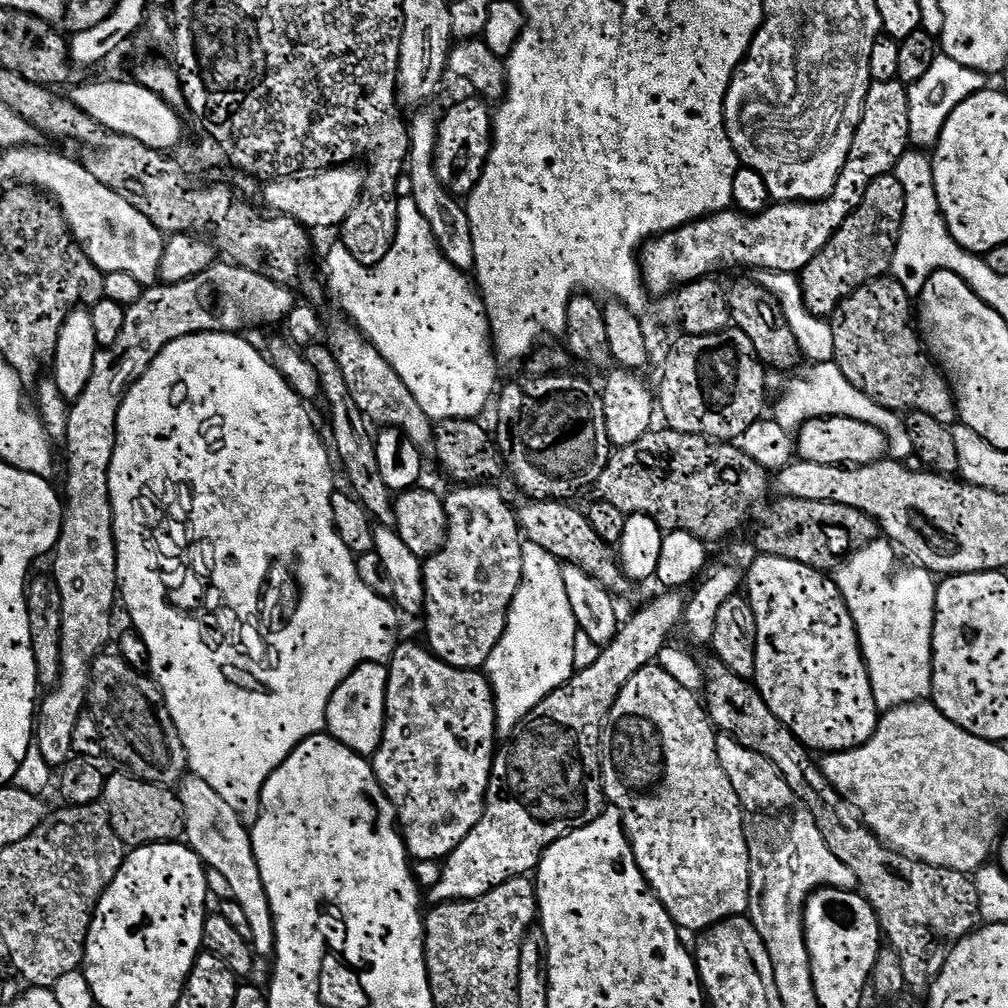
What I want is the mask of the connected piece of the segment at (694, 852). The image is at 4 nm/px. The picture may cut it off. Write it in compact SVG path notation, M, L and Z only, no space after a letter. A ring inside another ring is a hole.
M649 666L638 670L638 674L634 674L634 678L626 682L626 686L622 686L614 706L608 712L608 719L602 733L600 773L604 779L605 801L620 811L624 831L628 833L628 840L634 850L634 858L646 882L652 887L653 894L660 899L676 927L685 933L700 934L705 929L712 928L733 916L744 916L750 902L750 854L748 853L748 839L744 833L744 811L734 786L730 786L730 778L726 778L726 770L722 770L718 762L717 735L717 729L713 728L712 719L708 717L707 707L702 703L701 697L695 692L686 690L686 686L681 686L679 682L674 682L674 678L670 678L670 674L666 674L666 670L662 670L659 666Z

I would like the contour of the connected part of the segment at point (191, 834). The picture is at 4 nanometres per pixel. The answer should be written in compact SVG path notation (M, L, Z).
M188 774L178 785L178 795L184 807L183 839L195 850L211 871L222 874L230 885L232 899L242 906L253 930L251 945L257 957L271 957L276 946L274 918L270 910L270 898L266 898L266 886L262 886L262 874L254 858L252 833L245 817L240 816L202 778Z

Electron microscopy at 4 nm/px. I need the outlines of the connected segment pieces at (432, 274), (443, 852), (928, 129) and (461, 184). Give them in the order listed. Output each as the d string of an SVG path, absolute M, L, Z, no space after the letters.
M411 198L401 199L398 206L398 230L392 249L377 264L359 264L344 244L333 244L332 260L324 264L324 272L328 275L326 292L340 303L344 311L341 313L363 332L364 337L376 347L378 354L382 354L382 358L394 366L398 378L406 382L410 394L418 398L418 406L426 410L431 420L477 419L481 415L479 412L487 406L488 399L490 404L498 388L498 357L490 347L492 331L488 325L488 315L484 309L484 300L469 273L455 268L440 253L440 247L430 230L430 222L422 218L422 210L418 210Z
M397 643L388 670L388 689L386 690L386 710L384 711L384 740L380 743L380 749L371 757L370 763L376 771L378 782L382 790L387 794L388 800L396 808L399 827L402 829L404 844L408 847L408 855L413 861L434 860L443 861L457 848L474 830L474 826L482 818L484 813L484 799L488 793L488 783L492 777L492 761L498 751L498 737L496 730L495 694L492 692L489 682L483 671L474 668L455 668L446 662L442 662L423 643L404 644Z
M937 55L930 70L926 70L926 74L922 74L922 78L918 78L918 82L914 82L908 88L909 141L917 149L935 149L942 134L942 126L946 126L946 118L950 118L950 114L959 104L966 102L966 98L970 98L976 92L985 91L989 87L988 80L989 77L985 73L975 72L971 66L958 62L954 56Z
M472 99L476 100L458 101L445 116L441 115L436 129L436 173L444 189L457 198L467 197L472 187L480 181L480 176L484 173L484 163L488 160L488 151L492 148L493 109L488 109L483 99Z

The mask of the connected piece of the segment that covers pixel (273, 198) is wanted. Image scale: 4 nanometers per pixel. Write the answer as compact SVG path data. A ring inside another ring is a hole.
M355 163L320 168L317 172L294 172L290 176L269 179L262 188L263 207L277 216L289 216L309 230L339 229L354 208L364 189L365 169Z

